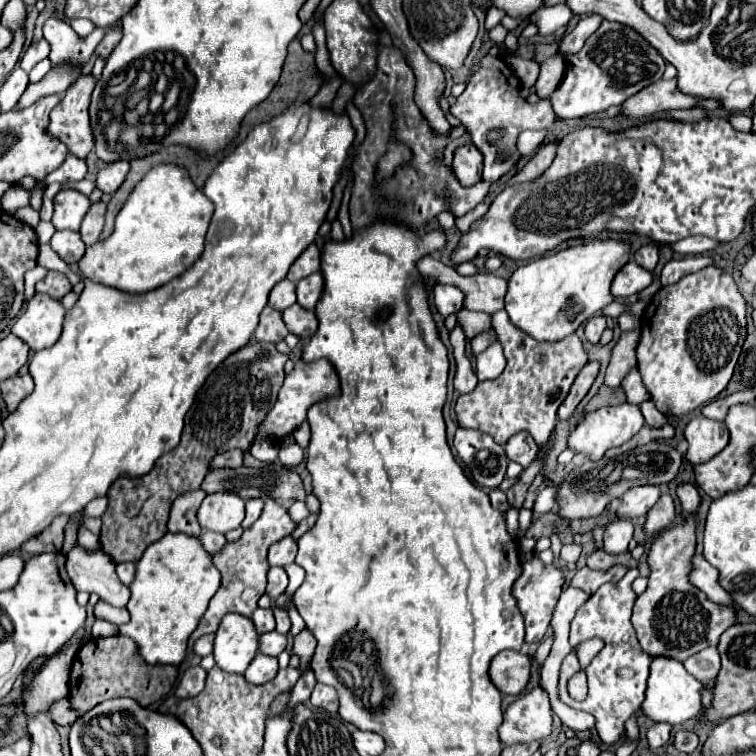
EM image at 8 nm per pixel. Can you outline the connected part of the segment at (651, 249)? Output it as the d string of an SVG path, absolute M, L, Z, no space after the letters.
M651 243L651 245L645 245L645 247L641 247L639 251L633 253L633 259L635 259L643 269L653 271L655 265L657 265L657 261L659 261L659 247L653 245L653 243Z

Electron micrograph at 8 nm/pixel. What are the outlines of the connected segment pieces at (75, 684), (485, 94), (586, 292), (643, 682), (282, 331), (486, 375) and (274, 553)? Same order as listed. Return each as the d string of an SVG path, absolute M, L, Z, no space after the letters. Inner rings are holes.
M111 635L111 637L91 637L75 655L71 667L71 709L77 717L89 713L95 705L115 699L115 697L129 697L135 699L139 705L153 705L169 695L177 681L177 669L171 665L147 665L137 655L137 645L125 635Z
M555 53L541 65L541 75L537 81L539 89L539 103L527 103L519 95L521 81L515 77L511 67L501 57L483 55L477 69L471 73L465 91L457 97L457 103L451 105L451 115L461 121L461 125L471 135L473 145L483 153L485 167L483 167L483 179L489 183L495 183L499 177L509 173L517 161L521 159L521 153L517 151L517 137L525 129L547 129L555 121L555 113L549 103L549 95L559 85L561 77L565 73L565 61ZM543 83L543 85L541 85Z
M593 239L539 257L511 275L505 295L505 311L511 323L533 339L559 341L575 333L585 319L593 317L613 301L609 291L611 281L629 259L631 245L619 239Z
M631 569L625 573L625 577L619 583L603 583L591 597L589 601L577 611L577 615L571 621L571 635L569 643L573 651L563 659L561 663L561 673L559 673L559 699L579 711L587 711L595 717L595 729L599 733L599 739L607 745L615 745L621 735L625 733L625 721L633 715L635 709L641 707L645 699L645 689L647 689L647 677L649 677L649 665L651 657L643 653L639 647L639 641L635 637L633 625L631 625L631 609L635 603L635 593L631 591L633 579L639 577L639 569ZM587 639L601 639L603 649L593 657L593 661L585 667L587 673L587 685L589 693L585 701L573 701L567 695L567 679L581 671L579 659L575 649L587 641Z
M265 307L259 315L259 325L257 325L253 337L257 341L265 341L265 343L279 343L285 339L287 333L289 331L281 319L281 313L271 307Z
M499 341L491 343L483 353L477 355L477 367L475 373L479 381L491 381L497 379L505 369L505 355Z
M285 537L269 547L269 565L289 565L295 561L297 541L293 537Z

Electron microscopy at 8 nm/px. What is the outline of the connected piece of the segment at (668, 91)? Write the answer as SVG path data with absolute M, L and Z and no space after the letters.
M659 79L647 89L641 89L635 97L629 97L621 105L621 115L627 119L643 119L669 109L691 109L697 101L701 99L681 93L675 79Z

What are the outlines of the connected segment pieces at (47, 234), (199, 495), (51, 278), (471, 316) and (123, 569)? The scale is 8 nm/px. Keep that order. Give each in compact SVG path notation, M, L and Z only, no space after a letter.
M41 221L41 223L35 227L35 233L37 233L37 239L39 239L39 243L49 243L51 235L55 233L55 227L53 227L51 223L45 223L45 221Z
M187 491L183 493L171 507L171 517L169 517L169 531L171 533L185 533L191 537L197 537L201 533L201 527L197 523L197 509L201 501L205 499L205 491Z
M55 271L47 273L47 277L41 283L37 283L37 291L43 291L43 293L51 295L57 301L61 301L71 289L73 287L71 287L69 279L63 273L55 273Z
M461 309L457 313L457 323L461 325L465 339L469 339L487 331L491 327L491 317L487 313L473 313L469 309Z
M119 563L117 565L117 577L123 585L129 585L135 577L135 563Z

